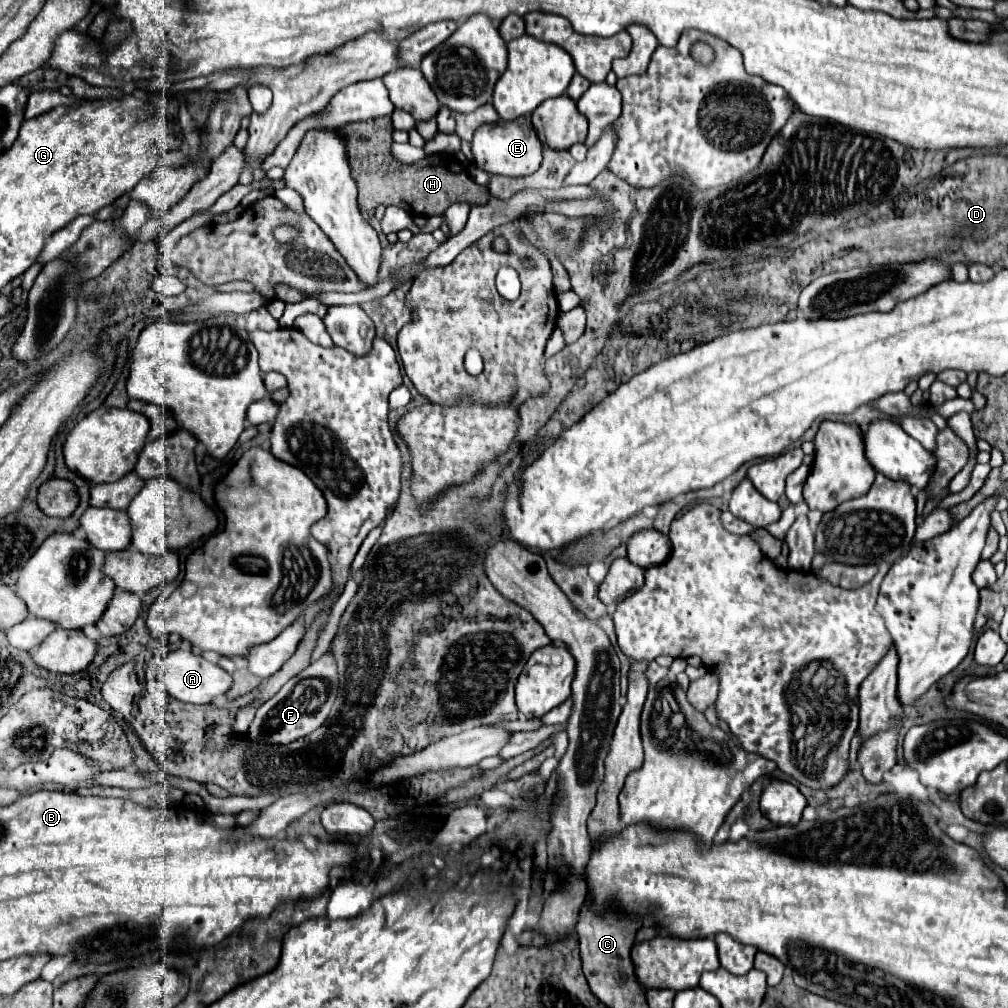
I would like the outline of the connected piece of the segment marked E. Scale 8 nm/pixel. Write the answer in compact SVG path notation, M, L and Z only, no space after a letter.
M520 116L512 122L498 120L496 124L480 126L480 130L476 130L474 140L472 140L472 154L474 154L476 166L482 168L484 172L518 178L518 176L528 176L538 170L542 162L542 142L536 136L536 130L530 118Z

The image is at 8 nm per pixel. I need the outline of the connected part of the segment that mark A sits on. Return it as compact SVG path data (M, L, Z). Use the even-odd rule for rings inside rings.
M176 650L166 656L164 682L168 688L168 696L172 696L180 702L190 702L190 704L210 704L216 696L226 694L232 688L232 676L226 670L204 660L202 656L196 656L192 652L184 652L184 650Z

